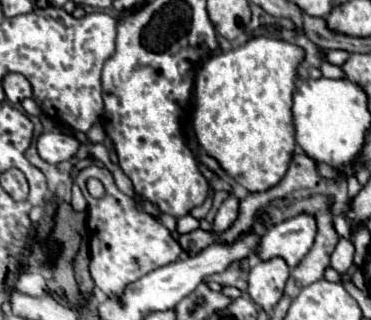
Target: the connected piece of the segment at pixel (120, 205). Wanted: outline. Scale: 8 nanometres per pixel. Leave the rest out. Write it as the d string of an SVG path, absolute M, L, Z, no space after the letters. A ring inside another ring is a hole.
M85 167L77 173L77 185L81 187L87 203L89 203L89 219L87 219L87 229L91 235L89 249L91 249L91 277L95 285L107 295L107 297L117 297L125 285L137 281L139 277L147 275L149 271L169 265L177 261L181 247L179 243L171 237L171 231L167 231L155 217L139 211L133 203L131 197L121 193L113 181L113 175L105 167ZM89 177L99 179L105 185L107 195L103 199L93 199L87 193L85 181Z

